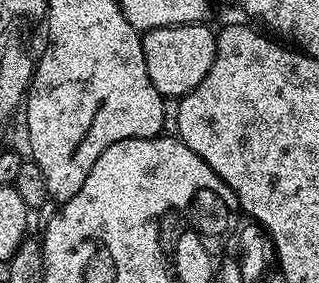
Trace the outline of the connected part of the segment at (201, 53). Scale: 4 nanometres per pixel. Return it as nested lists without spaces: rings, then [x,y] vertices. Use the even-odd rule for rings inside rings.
[[[209,23],[177,24],[167,28],[154,28],[151,32],[142,36],[142,49],[144,50],[144,62],[148,66],[148,78],[152,78],[152,86],[163,98],[181,98],[187,96],[208,74],[208,70],[214,61],[216,54],[216,32],[209,28]]]

